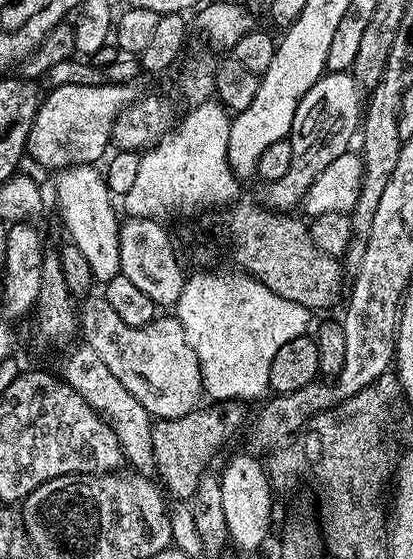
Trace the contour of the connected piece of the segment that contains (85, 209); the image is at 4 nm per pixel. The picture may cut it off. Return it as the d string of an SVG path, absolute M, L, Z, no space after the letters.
M81 165L78 173L84 177L57 176L60 178L56 181L56 205L72 236L69 237L71 244L76 245L80 252L79 258L86 261L97 282L107 283L120 273L119 233L122 221L120 217L116 218L116 213L112 210L112 197L108 194L109 186L105 178L88 177L92 171L92 165Z

